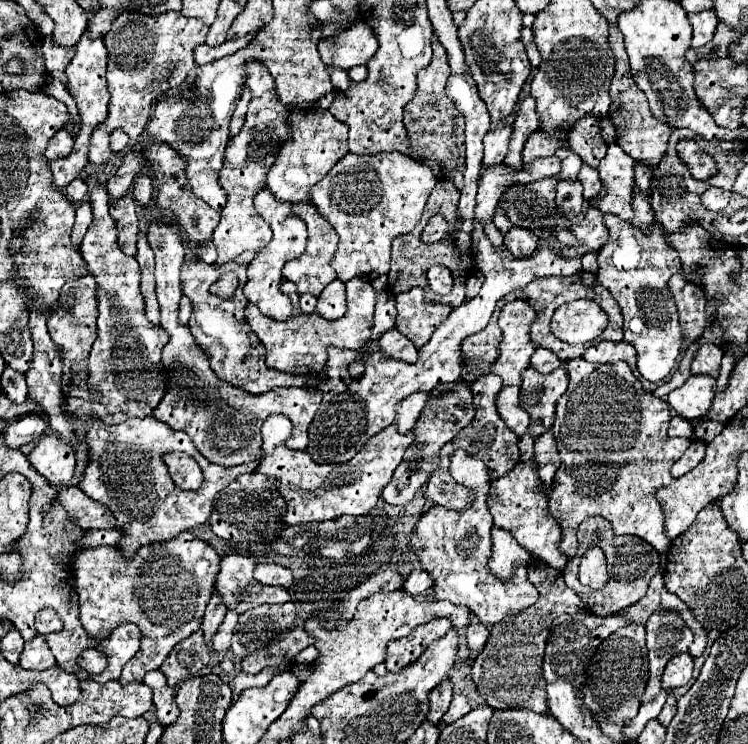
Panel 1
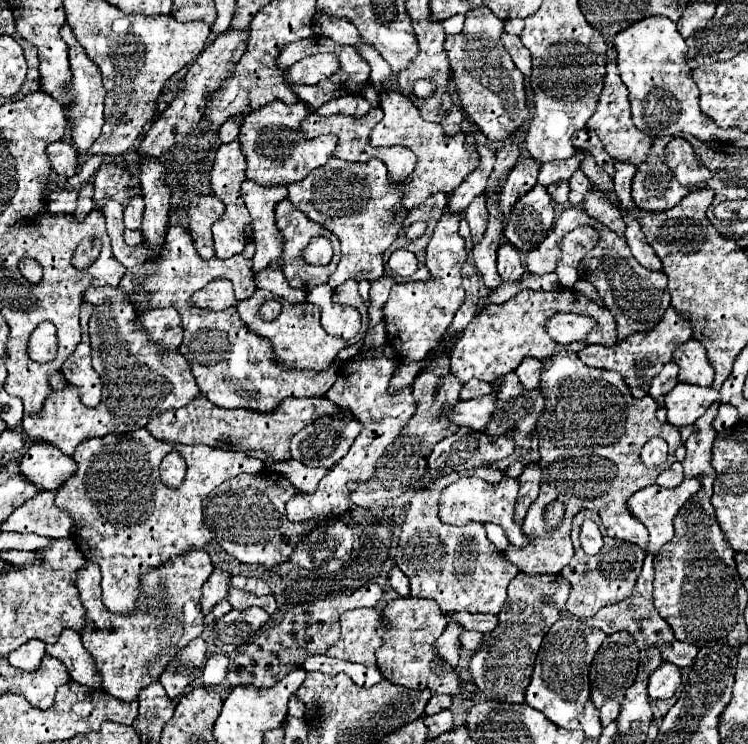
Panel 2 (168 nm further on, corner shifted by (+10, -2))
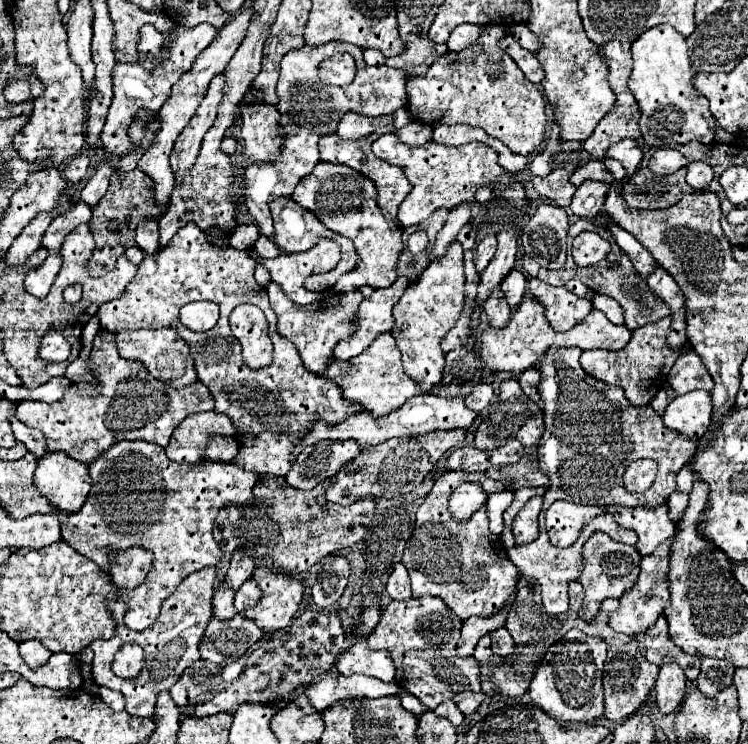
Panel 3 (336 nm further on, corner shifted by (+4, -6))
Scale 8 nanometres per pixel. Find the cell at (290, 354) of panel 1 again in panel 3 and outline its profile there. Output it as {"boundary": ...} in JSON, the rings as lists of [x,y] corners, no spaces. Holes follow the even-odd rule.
{"boundary":[[[269,283],[267,293],[269,293],[271,309],[277,313],[277,319],[279,319],[277,331],[281,335],[285,335],[297,347],[307,371],[321,373],[327,367],[327,363],[331,361],[331,357],[333,357],[333,347],[341,339],[351,335],[351,325],[353,325],[357,307],[363,301],[363,295],[359,291],[337,293],[337,295],[327,295],[319,303],[297,305],[291,299],[287,299],[285,291],[277,283]]]}

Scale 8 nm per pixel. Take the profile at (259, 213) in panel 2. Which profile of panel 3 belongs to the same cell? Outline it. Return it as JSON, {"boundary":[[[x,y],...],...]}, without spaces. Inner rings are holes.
{"boundary":[[[331,41],[325,45],[317,45],[317,47],[305,45],[301,49],[289,51],[281,59],[277,95],[279,95],[279,103],[275,107],[281,113],[279,125],[281,125],[281,135],[285,137],[279,159],[275,159],[275,163],[247,165],[245,179],[243,179],[247,211],[255,217],[261,233],[267,237],[273,235],[273,221],[271,221],[271,211],[267,205],[275,197],[291,197],[299,179],[313,171],[313,167],[319,163],[319,151],[317,151],[319,137],[331,135],[339,119],[347,111],[365,115],[365,117],[379,117],[379,115],[389,115],[405,107],[405,75],[403,71],[391,69],[387,65],[381,65],[381,67],[367,65],[363,61],[363,49],[351,43]],[[335,53],[349,53],[353,55],[357,63],[357,75],[349,87],[325,85],[319,81],[319,75],[317,75],[319,63],[329,59]]]}

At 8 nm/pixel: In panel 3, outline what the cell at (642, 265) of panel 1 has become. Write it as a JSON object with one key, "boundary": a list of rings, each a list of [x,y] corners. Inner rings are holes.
{"boundary":[[[579,219],[577,223],[573,223],[573,225],[571,225],[571,229],[568,231],[567,245],[567,263],[565,263],[559,271],[547,271],[547,269],[539,267],[539,265],[537,265],[537,263],[529,257],[529,255],[525,255],[525,257],[523,257],[523,271],[525,271],[529,277],[535,277],[535,279],[539,279],[539,281],[543,281],[543,283],[547,283],[555,287],[564,286],[569,279],[579,279],[579,281],[583,281],[583,283],[585,283],[585,285],[589,285],[595,293],[603,293],[603,295],[607,295],[607,297],[615,299],[615,301],[623,307],[623,311],[625,311],[625,325],[627,325],[631,331],[633,331],[633,329],[637,329],[637,327],[643,327],[643,325],[647,325],[647,323],[655,323],[655,321],[659,321],[659,319],[663,319],[663,317],[667,317],[667,315],[669,315],[667,305],[665,305],[663,301],[659,301],[659,299],[651,293],[651,289],[649,289],[649,287],[647,287],[647,283],[645,283],[645,279],[643,279],[643,277],[635,271],[635,267],[631,265],[629,257],[621,251],[621,247],[617,245],[617,241],[615,241],[609,229],[599,227],[599,225],[595,225],[593,221],[587,221],[587,219]],[[582,231],[593,231],[593,233],[601,235],[603,239],[609,241],[611,244],[611,251],[609,251],[609,255],[607,255],[605,259],[601,259],[599,263],[591,265],[591,267],[579,267],[579,265],[575,265],[575,261],[573,261],[570,256],[572,242]]]}

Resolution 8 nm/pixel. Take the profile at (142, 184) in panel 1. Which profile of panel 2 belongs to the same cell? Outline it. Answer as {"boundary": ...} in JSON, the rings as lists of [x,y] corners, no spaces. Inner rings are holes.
{"boundary":[[[137,195],[129,201],[129,205],[125,207],[125,227],[127,229],[139,229],[141,227],[141,217],[143,217],[143,197]]]}

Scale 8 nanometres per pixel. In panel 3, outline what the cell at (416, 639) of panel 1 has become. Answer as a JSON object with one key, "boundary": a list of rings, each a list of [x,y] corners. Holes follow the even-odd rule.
{"boundary":[[[431,595],[413,597],[409,601],[391,601],[379,625],[367,637],[367,647],[385,649],[395,661],[395,683],[413,693],[431,711],[451,699],[459,711],[469,717],[485,699],[479,679],[479,661],[475,657],[459,657],[455,653],[463,621],[439,599]]]}

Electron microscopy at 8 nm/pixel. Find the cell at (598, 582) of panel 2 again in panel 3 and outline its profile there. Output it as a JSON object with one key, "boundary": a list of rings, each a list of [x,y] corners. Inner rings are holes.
{"boundary":[[[595,533],[583,547],[583,561],[585,561],[585,569],[583,569],[583,575],[579,577],[579,583],[585,587],[587,595],[585,595],[579,617],[585,621],[591,621],[597,615],[603,599],[607,599],[607,597],[619,599],[629,587],[633,587],[633,583],[637,581],[637,575],[639,575],[641,555],[631,545],[617,543],[605,533]]]}

